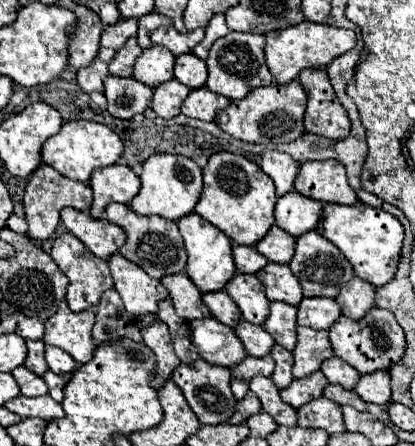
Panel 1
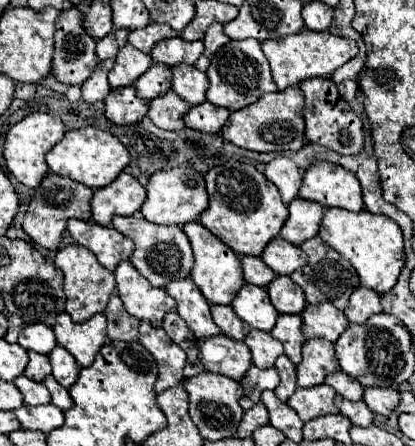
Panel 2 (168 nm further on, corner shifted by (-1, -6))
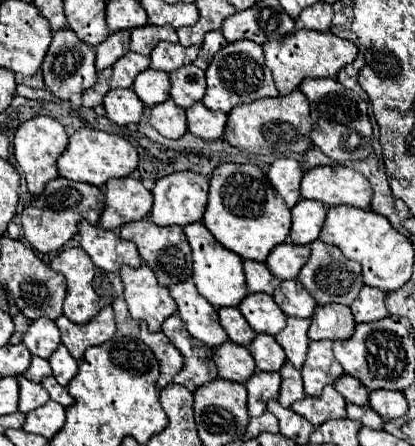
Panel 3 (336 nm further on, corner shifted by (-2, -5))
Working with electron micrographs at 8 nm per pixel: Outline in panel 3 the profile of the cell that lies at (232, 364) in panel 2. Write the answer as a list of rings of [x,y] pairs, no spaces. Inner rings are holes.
[[[226,341],[220,347],[216,347],[216,365],[218,375],[222,379],[236,383],[246,383],[256,373],[256,365],[252,361],[250,351],[232,341]]]

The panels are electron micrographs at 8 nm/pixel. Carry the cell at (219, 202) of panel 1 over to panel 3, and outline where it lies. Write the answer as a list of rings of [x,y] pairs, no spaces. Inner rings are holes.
[[[226,163],[214,169],[210,177],[210,197],[204,213],[204,225],[214,239],[242,259],[264,263],[268,253],[288,239],[290,209],[272,189],[268,177],[258,165]]]

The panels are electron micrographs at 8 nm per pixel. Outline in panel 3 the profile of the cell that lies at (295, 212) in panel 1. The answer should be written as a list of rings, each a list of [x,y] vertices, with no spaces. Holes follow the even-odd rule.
[[[300,199],[296,207],[292,207],[290,241],[298,245],[308,245],[316,241],[324,225],[324,219],[326,219],[326,207],[320,201]]]

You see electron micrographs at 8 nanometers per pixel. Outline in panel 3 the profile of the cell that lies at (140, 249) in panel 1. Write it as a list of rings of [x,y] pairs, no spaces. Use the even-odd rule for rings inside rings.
[[[142,219],[142,221],[128,223],[128,225],[120,227],[118,235],[124,241],[134,241],[136,243],[140,259],[156,273],[156,279],[158,279],[160,285],[170,287],[174,283],[190,279],[190,275],[192,275],[192,251],[190,251],[190,245],[188,245],[188,239],[186,239],[182,227],[176,227],[176,225],[158,227],[152,221]]]

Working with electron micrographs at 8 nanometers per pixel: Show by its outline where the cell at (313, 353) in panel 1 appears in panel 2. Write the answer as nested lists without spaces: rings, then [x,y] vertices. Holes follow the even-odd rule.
[[[325,338],[307,340],[303,344],[303,360],[297,366],[297,386],[309,388],[323,384],[325,376],[329,372],[335,372],[339,368],[333,344]]]

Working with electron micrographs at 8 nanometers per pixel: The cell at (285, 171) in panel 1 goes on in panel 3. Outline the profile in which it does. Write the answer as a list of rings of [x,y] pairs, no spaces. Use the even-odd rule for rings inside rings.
[[[280,157],[270,165],[268,179],[272,187],[284,197],[286,205],[292,209],[300,201],[300,181],[302,181],[302,167],[296,159]]]

